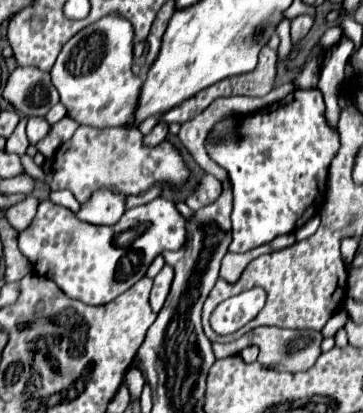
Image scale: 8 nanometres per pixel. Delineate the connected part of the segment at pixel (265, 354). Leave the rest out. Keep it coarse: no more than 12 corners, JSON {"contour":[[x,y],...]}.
{"contour":[[258,326],[216,342],[216,358],[260,348],[276,372],[304,372],[318,360],[320,332]]}

